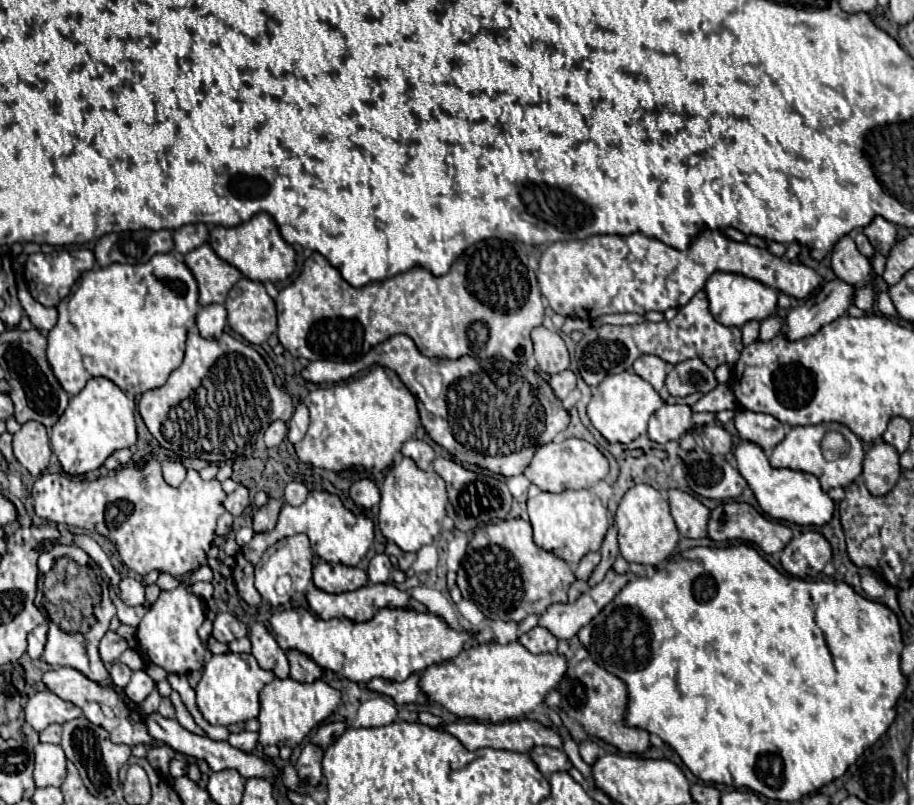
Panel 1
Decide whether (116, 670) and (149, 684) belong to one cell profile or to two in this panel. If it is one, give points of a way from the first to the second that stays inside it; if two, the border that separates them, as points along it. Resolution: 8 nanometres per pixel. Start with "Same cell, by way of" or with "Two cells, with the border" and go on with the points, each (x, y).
Two cells, with the border (124, 690), (125, 687), (129, 685), (132, 671)

